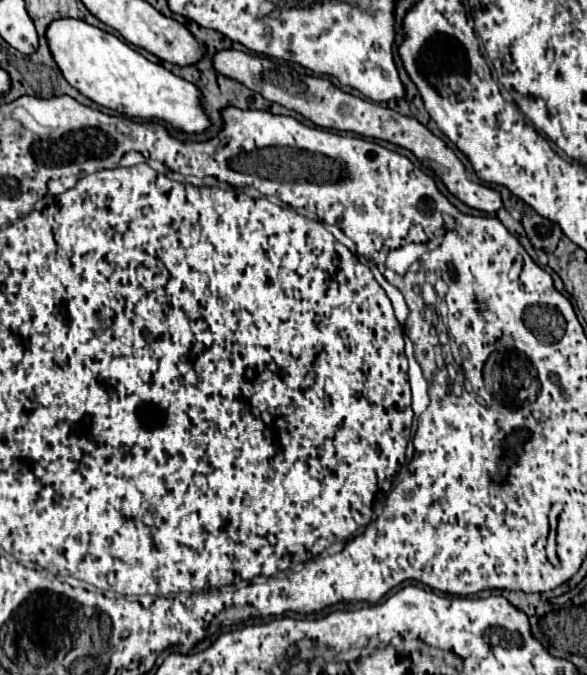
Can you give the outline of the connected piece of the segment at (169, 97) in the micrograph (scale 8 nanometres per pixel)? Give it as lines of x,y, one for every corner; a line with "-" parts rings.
57,19
49,25
47,39
63,77
97,105
127,117
163,119
173,129
189,135
209,129
211,121
203,109
201,89
173,75
163,65
145,59
119,37
81,19

